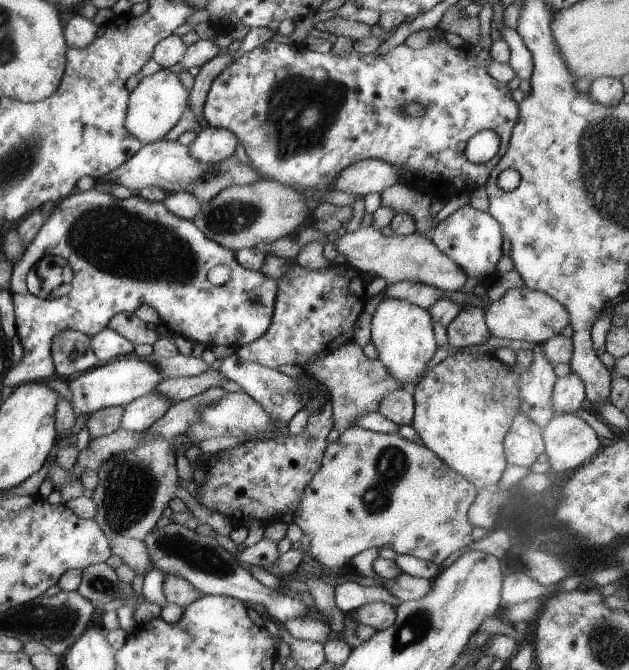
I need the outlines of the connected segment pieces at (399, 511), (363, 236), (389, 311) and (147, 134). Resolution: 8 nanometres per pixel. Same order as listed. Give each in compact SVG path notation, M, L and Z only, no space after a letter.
M351 425L344 431L340 432L338 438L332 442L328 442L322 454L321 466L317 472L311 477L310 483L304 488L304 494L301 495L301 500L298 509L292 514L292 522L295 523L301 530L302 534L306 534L309 538L309 555L313 558L313 563L316 567L320 564L325 566L322 574L334 575L338 574L337 568L344 567L348 569L350 558L371 546L379 548L383 544L391 544L391 548L397 553L405 553L414 557L425 559L442 565L445 558L449 558L457 550L461 550L463 546L467 546L471 540L472 524L467 520L467 511L470 502L475 498L476 486L473 486L468 480L465 480L458 472L449 468L442 460L435 456L432 450L429 450L425 445L419 445L401 437L398 433L376 433Z
M373 227L358 228L354 232L345 231L332 242L338 254L344 256L345 264L360 272L381 277L387 284L410 280L423 283L437 290L461 291L466 272L458 267L447 255L440 253L431 240L415 232L408 235L383 236Z
M383 297L378 302L372 313L370 322L370 341L374 344L377 352L377 359L385 367L385 370L404 387L418 379L419 374L423 371L425 364L431 358L432 354L438 348L433 334L432 318L430 314L420 306L399 300L393 297Z
M160 69L143 77L138 80L137 86L128 94L124 127L143 145L157 139L163 139L163 136L181 118L185 104L188 104L188 92L189 90L181 85L178 74L169 72L167 69Z

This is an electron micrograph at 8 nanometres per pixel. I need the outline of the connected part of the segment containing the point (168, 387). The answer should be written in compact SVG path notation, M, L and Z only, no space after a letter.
M207 370L192 377L165 377L153 391L163 393L174 404L177 401L202 393L209 387L219 387L227 380L218 370Z

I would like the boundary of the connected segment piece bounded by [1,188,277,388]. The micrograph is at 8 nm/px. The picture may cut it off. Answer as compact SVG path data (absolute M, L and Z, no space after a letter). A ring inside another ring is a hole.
M92 188L88 191L75 189L71 194L62 198L54 207L55 210L51 212L47 220L43 221L37 234L30 240L30 243L24 248L22 255L12 266L9 293L14 308L16 335L22 346L22 357L19 362L14 367L11 367L11 369L5 373L5 376L3 376L3 380L1 380L3 387L8 386L13 388L21 383L54 379L54 371L50 369L52 362L50 344L51 339L53 339L58 332L62 330L76 330L86 334L88 337L92 337L107 326L108 320L113 315L120 312L132 313L138 306L141 306L141 304L152 306L157 311L160 324L166 327L167 330L171 332L171 335L177 334L193 343L201 343L207 349L220 344L235 349L245 343L250 343L258 339L271 322L273 303L277 292L277 281L271 280L259 271L250 271L243 268L243 266L236 261L234 253L218 245L216 242L209 240L190 220L173 214L169 209L163 206L161 201L151 202L137 196L137 194L133 194L129 198L121 200L109 193L100 193ZM217 264L226 264L231 270L229 280L222 285L209 283L206 276L207 270Z

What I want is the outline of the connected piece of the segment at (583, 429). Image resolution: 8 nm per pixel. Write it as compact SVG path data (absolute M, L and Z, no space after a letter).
M571 413L554 414L541 429L543 451L555 473L576 470L604 444L589 425Z

